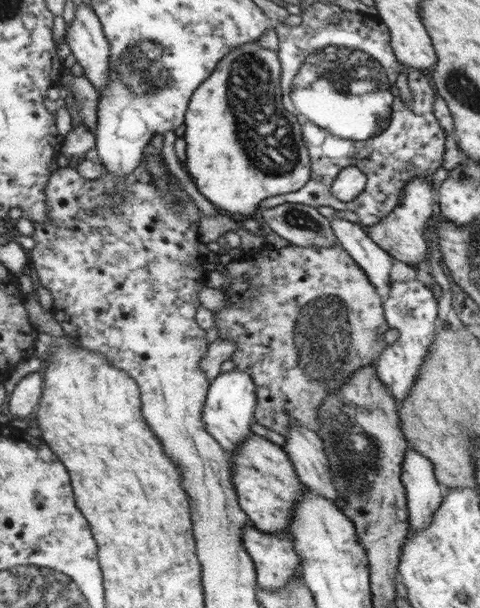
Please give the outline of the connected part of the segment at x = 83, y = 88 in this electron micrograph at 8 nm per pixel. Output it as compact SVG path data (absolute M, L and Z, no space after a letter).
M64 72L62 86L70 85L70 90L77 104L78 109L82 112L83 121L86 127L94 133L97 122L97 109L99 95L93 87L93 83L85 76L76 76L70 72Z

